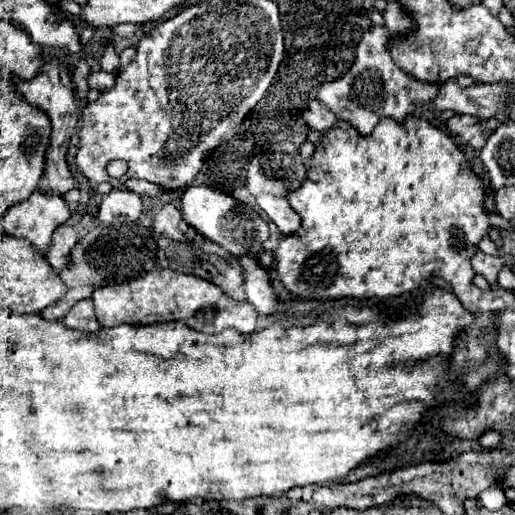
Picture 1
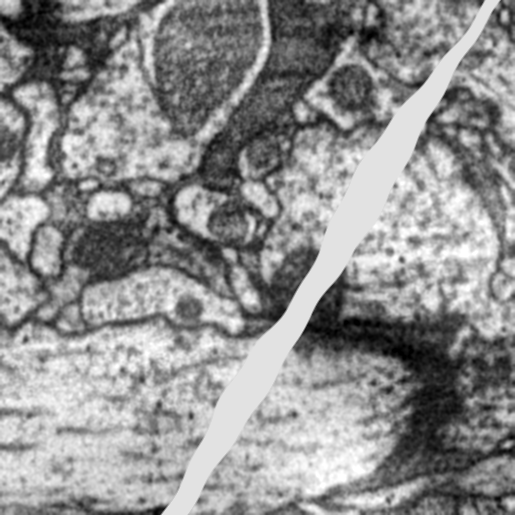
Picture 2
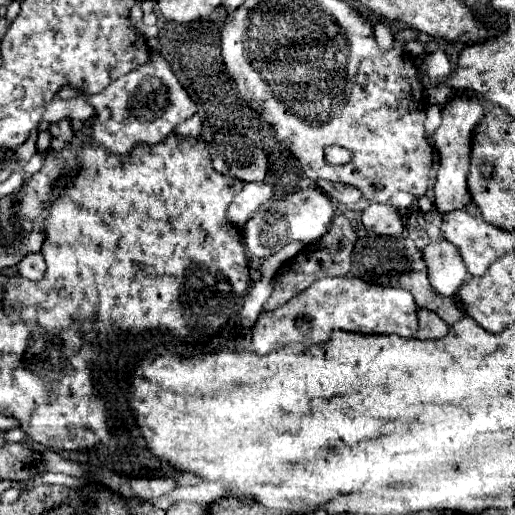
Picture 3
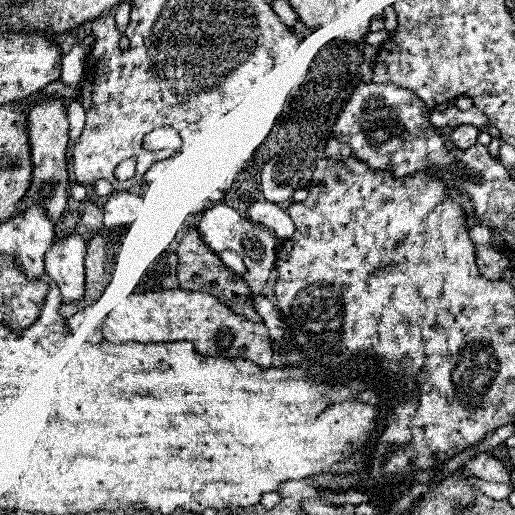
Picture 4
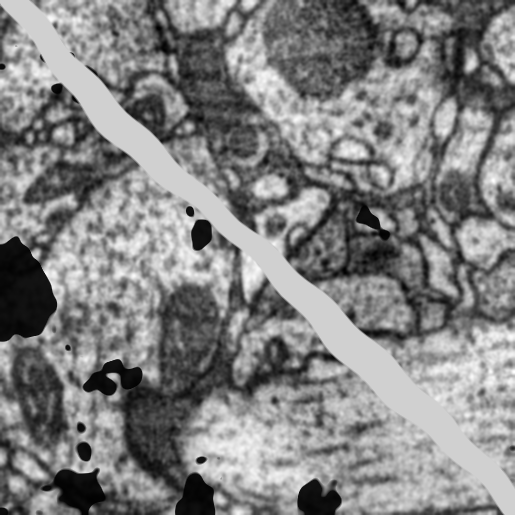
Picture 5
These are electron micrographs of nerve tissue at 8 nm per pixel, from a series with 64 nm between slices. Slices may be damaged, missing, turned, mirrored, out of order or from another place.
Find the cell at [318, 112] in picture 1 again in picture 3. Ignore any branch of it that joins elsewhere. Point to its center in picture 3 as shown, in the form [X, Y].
[192, 128]

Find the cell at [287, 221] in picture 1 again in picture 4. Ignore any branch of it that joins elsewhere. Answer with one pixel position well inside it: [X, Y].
[273, 217]

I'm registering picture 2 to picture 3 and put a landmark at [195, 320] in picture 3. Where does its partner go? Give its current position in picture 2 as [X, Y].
[327, 325]

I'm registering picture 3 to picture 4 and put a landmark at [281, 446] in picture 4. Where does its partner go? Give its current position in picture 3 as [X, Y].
[241, 444]

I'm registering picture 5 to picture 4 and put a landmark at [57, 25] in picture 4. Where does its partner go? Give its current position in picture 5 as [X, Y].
[486, 1]

